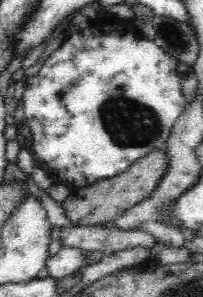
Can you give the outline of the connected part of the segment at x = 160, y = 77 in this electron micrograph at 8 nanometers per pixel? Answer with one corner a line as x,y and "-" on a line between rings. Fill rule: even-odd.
110,17
99,22
92,22
88,28
74,33
69,38
64,38
61,46
49,55
39,72
25,81
26,88
22,98
24,102
24,118
30,127
29,150
33,154
36,163
44,162
50,168
49,172
55,181
65,184
71,190
90,186
90,184
94,184
98,180
112,178
124,172
138,159
149,155
150,152
156,149
166,149
166,142
169,139
172,127
186,108
186,99
182,95
180,84
182,76
178,71
178,65
178,60
163,48
160,48
155,41
140,37
136,33
132,22
120,18

